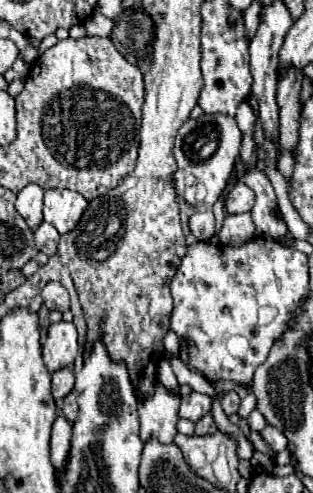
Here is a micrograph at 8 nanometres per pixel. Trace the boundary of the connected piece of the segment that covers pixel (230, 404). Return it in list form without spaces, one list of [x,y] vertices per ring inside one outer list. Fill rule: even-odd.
[[[226,391],[226,393],[222,395],[220,403],[222,403],[224,413],[226,413],[226,415],[232,415],[232,413],[236,413],[238,407],[240,407],[240,395],[238,395],[236,391]]]

